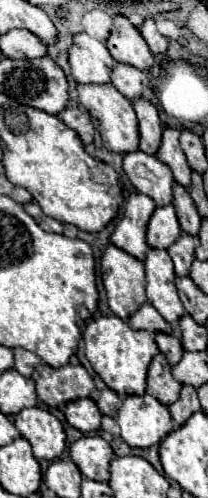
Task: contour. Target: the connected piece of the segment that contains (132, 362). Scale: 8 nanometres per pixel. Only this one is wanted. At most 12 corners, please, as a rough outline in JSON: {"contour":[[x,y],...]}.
{"contour":[[122,318],[84,330],[86,358],[122,398],[144,394],[158,344]]}

